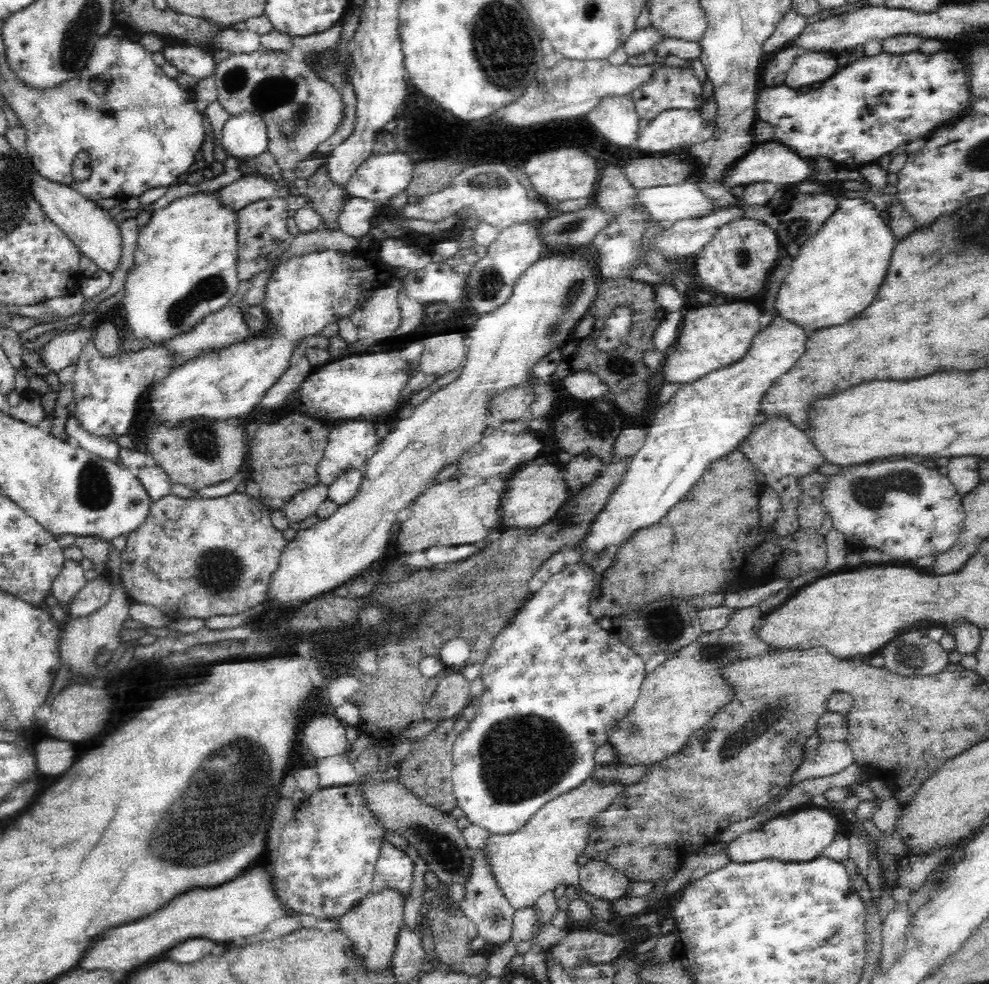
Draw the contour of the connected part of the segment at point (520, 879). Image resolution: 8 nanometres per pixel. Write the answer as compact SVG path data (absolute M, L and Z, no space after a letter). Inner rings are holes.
M596 777L587 778L581 785L549 800L536 811L518 831L506 835L491 835L482 848L492 863L492 875L514 910L534 905L543 893L554 891L559 884L574 886L577 897L588 902L594 916L607 921L617 918L611 901L589 895L579 884L578 857L585 854L588 830L595 815L606 810L622 791L622 783L600 783Z

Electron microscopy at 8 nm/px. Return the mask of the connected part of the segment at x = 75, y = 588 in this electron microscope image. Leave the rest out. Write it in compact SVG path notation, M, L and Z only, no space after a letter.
M66 560L61 572L56 576L51 588L51 594L66 608L73 596L86 584L84 569L73 560Z

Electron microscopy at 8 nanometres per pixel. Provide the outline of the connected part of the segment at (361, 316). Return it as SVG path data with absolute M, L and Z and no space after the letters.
M392 276L390 282L376 288L374 294L365 302L364 308L351 314L352 324L370 330L375 335L388 338L400 324L400 307L397 293L402 287L402 281Z

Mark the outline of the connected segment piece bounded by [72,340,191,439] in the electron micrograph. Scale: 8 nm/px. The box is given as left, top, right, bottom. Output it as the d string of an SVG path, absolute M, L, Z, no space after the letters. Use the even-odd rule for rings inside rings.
M93 340L88 342L84 352L80 354L76 372L74 372L74 402L76 412L72 416L95 437L115 438L126 434L134 420L138 398L144 390L154 386L156 370L174 369L190 361L183 358L177 350L151 345L138 352L122 352L120 355L102 356Z

